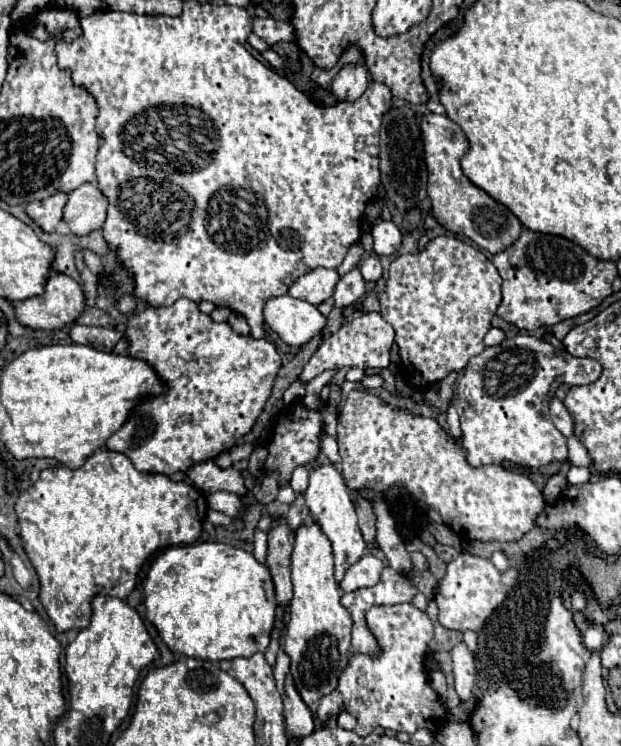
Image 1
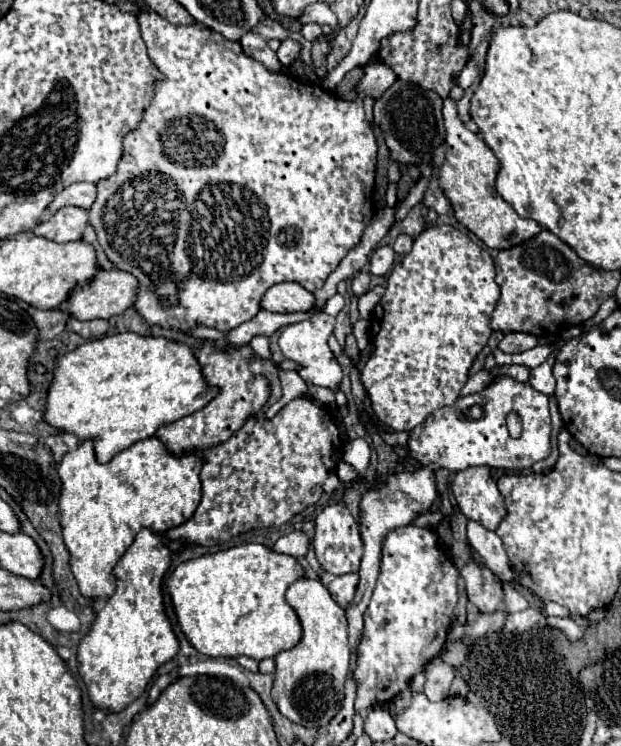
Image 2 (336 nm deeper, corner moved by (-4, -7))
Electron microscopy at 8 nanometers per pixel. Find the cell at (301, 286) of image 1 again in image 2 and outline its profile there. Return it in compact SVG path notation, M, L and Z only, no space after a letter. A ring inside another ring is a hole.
M277 283L261 297L261 309L273 313L309 311L313 307L313 293L297 283Z

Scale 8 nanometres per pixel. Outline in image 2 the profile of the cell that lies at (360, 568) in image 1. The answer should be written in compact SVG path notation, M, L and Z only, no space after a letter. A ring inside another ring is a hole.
M347 573L347 575L339 575L335 577L329 585L327 585L331 597L335 599L335 603L343 609L349 607L349 603L353 601L355 589L357 589L357 573Z

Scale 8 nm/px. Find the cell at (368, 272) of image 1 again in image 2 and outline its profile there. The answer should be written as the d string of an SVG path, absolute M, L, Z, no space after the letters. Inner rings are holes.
M389 245L377 247L371 253L371 273L373 275L385 275L393 267L393 261L395 261L395 251Z

